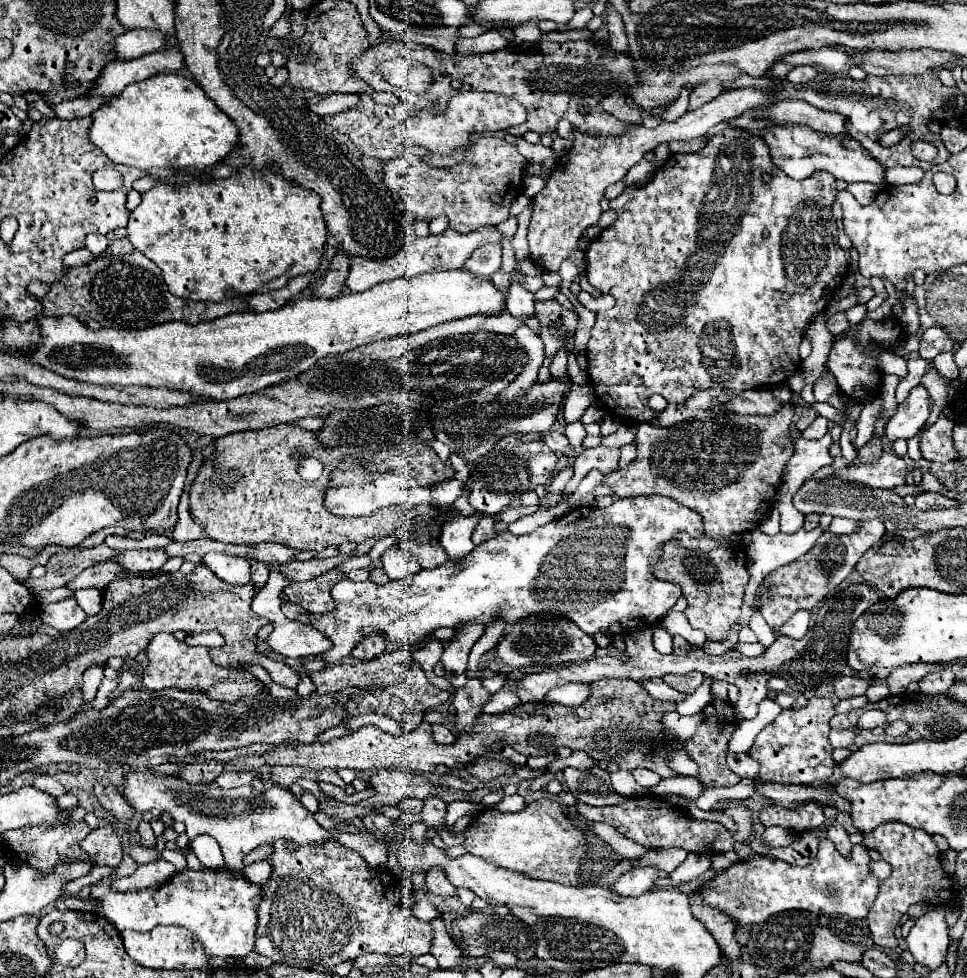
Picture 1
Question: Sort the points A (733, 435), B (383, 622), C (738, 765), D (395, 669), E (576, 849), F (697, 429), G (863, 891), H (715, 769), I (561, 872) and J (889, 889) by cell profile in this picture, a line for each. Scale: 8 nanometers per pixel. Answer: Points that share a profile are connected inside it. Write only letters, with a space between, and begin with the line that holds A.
A F
B
C
D
E I
G
H
J

